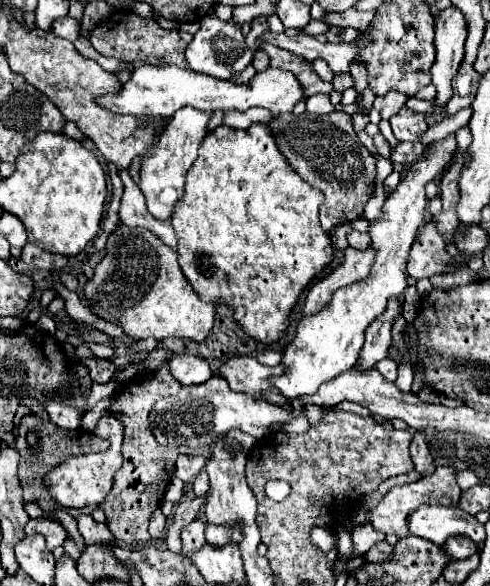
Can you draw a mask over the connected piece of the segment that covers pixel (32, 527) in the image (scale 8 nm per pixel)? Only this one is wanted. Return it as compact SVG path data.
M39 517L39 519L31 519L27 525L25 525L25 535L33 535L33 533L41 533L45 539L47 539L47 549L53 551L55 547L63 545L65 537L67 537L67 531L63 529L63 525L55 523L55 521L49 521L47 517Z

